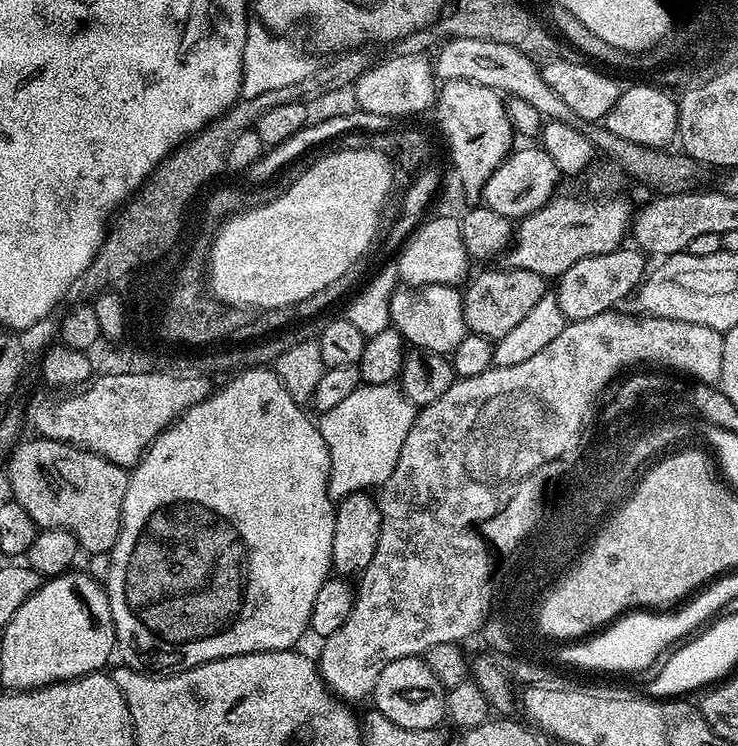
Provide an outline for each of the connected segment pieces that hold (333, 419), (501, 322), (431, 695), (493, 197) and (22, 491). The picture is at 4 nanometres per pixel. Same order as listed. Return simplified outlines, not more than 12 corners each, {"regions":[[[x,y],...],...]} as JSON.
{"regions":[[[361,383],[319,413],[328,492],[394,474],[416,421],[395,383]],[[503,267],[462,292],[469,333],[506,338],[546,295],[545,277]],[[427,659],[378,674],[375,711],[410,730],[445,719],[443,684]],[[517,147],[490,174],[483,207],[516,222],[557,195],[543,148]],[[24,438],[6,472],[37,529],[88,552],[118,542],[129,473]]]}

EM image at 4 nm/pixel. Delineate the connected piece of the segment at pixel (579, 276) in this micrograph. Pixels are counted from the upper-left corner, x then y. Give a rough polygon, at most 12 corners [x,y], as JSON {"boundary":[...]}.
{"boundary":[[621,246],[574,262],[554,289],[565,321],[613,311],[645,275]]}

